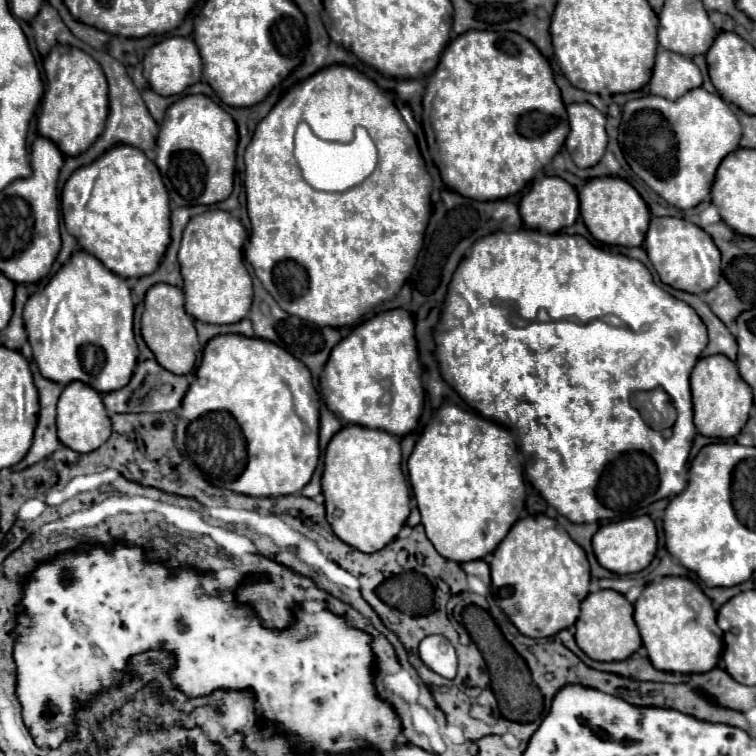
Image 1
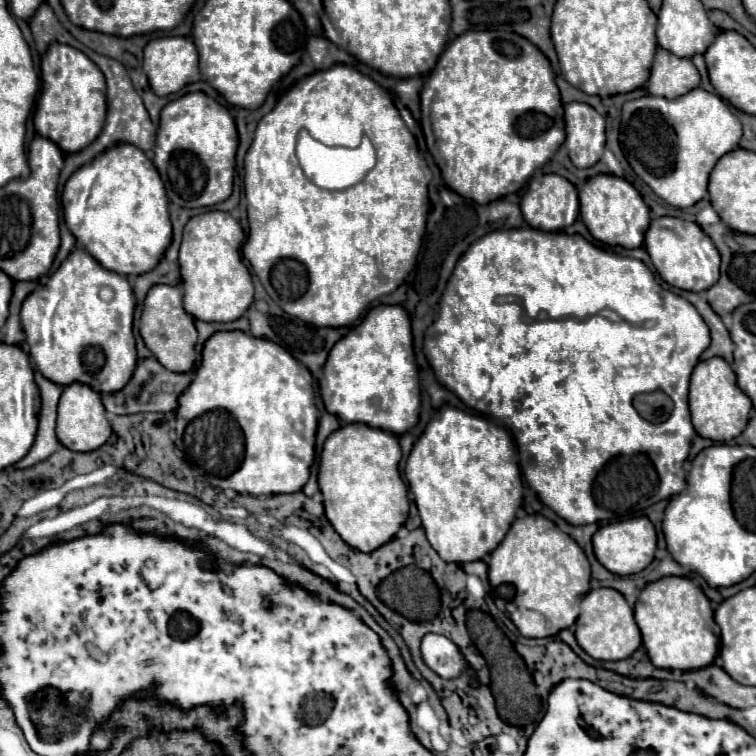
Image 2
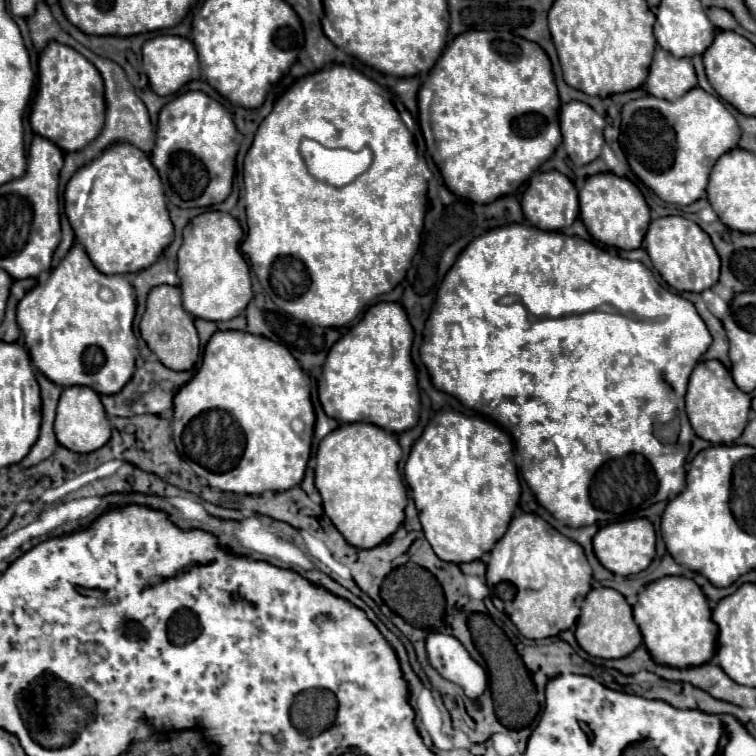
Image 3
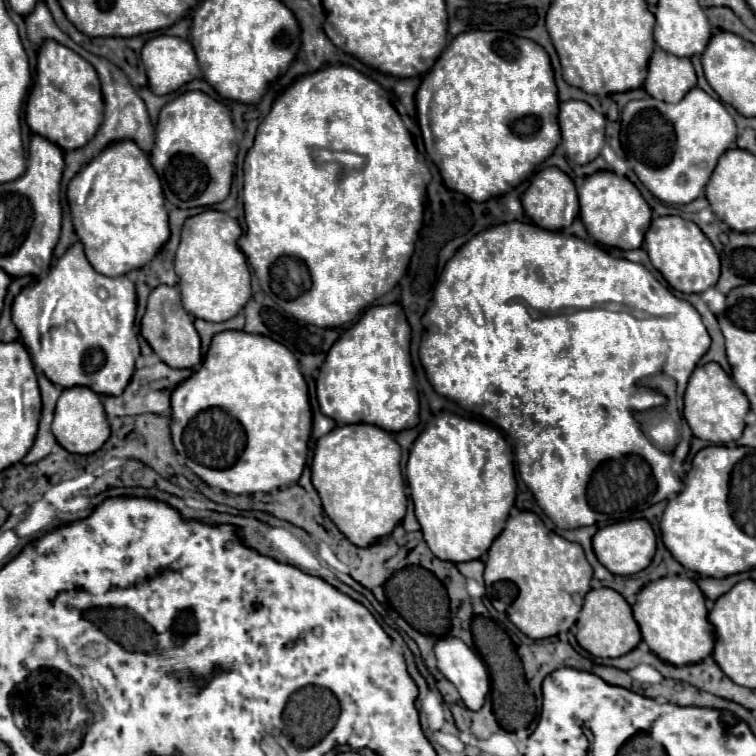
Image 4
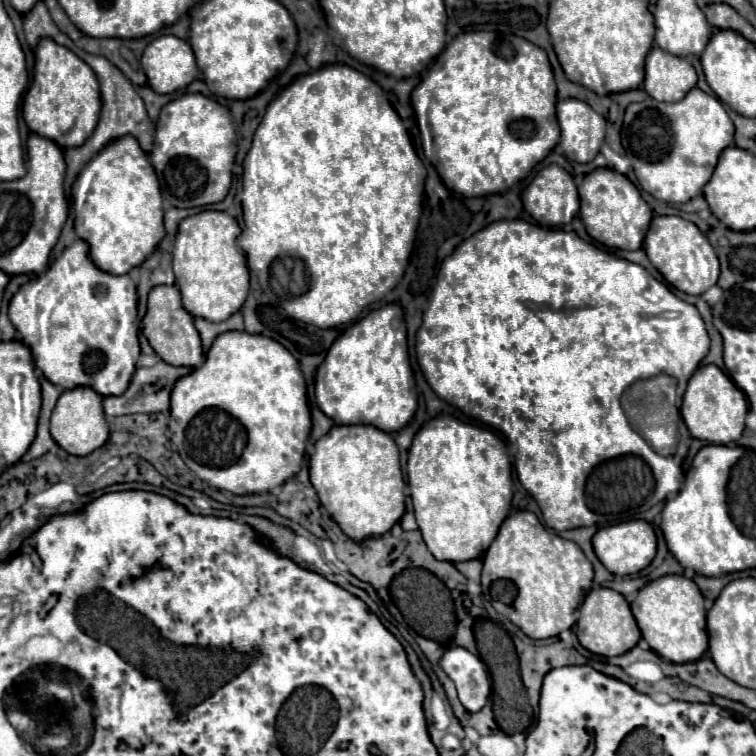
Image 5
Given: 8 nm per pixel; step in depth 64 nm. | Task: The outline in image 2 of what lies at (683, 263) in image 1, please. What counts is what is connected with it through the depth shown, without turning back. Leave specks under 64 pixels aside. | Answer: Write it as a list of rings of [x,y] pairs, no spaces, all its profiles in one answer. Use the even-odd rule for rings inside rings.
[[[670,216],[652,220],[646,232],[644,248],[650,254],[650,260],[660,278],[670,286],[702,292],[714,286],[720,276],[720,254],[712,244],[710,236],[706,236],[694,222],[682,222]]]

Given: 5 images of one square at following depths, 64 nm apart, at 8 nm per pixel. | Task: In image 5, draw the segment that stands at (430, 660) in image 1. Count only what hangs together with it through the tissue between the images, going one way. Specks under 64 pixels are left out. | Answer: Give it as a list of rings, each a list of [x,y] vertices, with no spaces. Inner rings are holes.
[[[462,646],[444,648],[440,666],[456,684],[458,698],[468,712],[478,712],[490,696],[490,678],[482,660]]]

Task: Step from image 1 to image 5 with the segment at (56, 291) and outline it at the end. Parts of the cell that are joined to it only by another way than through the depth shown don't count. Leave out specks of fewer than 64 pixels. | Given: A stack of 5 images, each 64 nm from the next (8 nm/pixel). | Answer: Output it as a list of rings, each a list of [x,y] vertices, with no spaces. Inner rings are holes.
[[[76,240],[62,256],[57,257],[42,276],[20,286],[10,300],[10,322],[16,326],[20,340],[30,348],[36,368],[40,368],[52,384],[66,390],[76,386],[88,386],[100,396],[120,396],[136,370],[140,356],[138,344],[138,310],[136,310],[136,284],[124,276],[112,276],[98,270],[88,258],[88,246],[84,240]]]

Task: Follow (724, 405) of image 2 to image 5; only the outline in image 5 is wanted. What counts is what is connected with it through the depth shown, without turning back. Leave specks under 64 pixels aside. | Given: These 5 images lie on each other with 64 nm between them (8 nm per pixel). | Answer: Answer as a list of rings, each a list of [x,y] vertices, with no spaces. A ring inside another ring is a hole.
[[[708,364],[708,366],[700,366],[692,374],[688,388],[684,392],[684,402],[680,412],[694,438],[710,444],[732,444],[742,436],[748,402],[744,392],[718,366]]]

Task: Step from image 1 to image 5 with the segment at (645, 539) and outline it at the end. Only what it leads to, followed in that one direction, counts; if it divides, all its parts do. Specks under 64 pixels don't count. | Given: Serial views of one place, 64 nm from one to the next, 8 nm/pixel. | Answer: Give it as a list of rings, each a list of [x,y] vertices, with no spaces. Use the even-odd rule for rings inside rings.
[[[630,520],[630,522],[620,522],[614,526],[600,528],[594,534],[592,544],[594,544],[594,552],[598,560],[612,574],[620,574],[620,576],[628,576],[628,574],[636,574],[644,570],[656,556],[656,534],[646,520]]]

